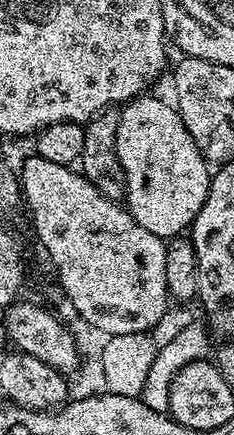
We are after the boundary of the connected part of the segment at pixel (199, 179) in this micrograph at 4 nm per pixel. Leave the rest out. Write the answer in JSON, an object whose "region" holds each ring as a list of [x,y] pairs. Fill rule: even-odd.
{"region":[[[150,95],[121,105],[118,113],[116,154],[126,179],[124,204],[131,218],[148,234],[178,238],[200,214],[200,206],[208,198],[212,172],[202,151],[192,142],[177,107]]]}

